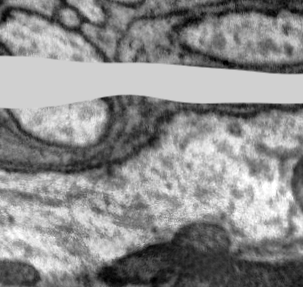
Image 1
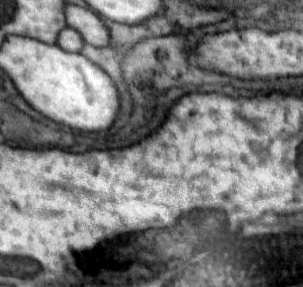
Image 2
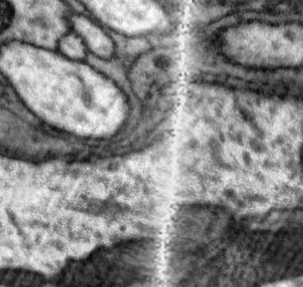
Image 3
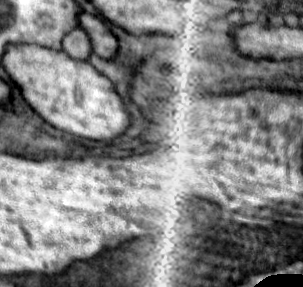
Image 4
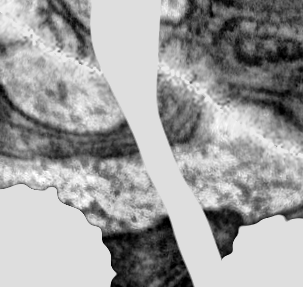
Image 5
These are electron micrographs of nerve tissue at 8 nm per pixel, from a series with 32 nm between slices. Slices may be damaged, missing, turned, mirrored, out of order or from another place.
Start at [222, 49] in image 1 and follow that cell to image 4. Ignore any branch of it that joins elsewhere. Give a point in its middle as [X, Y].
[256, 42]

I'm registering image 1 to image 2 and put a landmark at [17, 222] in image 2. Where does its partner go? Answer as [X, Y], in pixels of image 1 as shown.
[15, 234]

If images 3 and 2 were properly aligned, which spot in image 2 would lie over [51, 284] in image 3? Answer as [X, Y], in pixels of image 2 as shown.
[54, 273]

